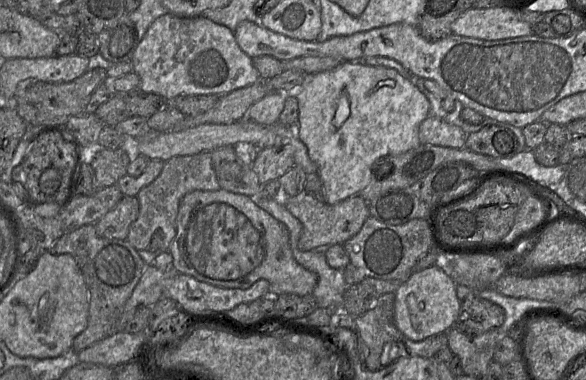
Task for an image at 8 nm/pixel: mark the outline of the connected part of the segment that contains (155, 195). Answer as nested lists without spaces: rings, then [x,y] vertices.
[[[204,151],[187,156],[176,156],[165,161],[160,175],[138,192],[140,211],[130,226],[127,241],[138,251],[148,250],[148,245],[157,230],[163,232],[162,251],[167,251],[177,232],[177,215],[183,197],[195,190],[221,189],[213,164],[211,152]]]

